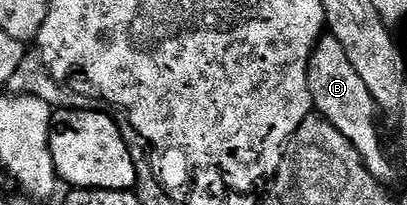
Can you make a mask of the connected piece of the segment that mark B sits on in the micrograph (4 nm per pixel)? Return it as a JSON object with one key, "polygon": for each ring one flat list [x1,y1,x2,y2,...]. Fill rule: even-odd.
{"polygon":[[323,34,314,46,314,52,308,61,308,89,312,93,314,111,336,125,336,129,340,129,340,133,344,133,344,137,352,141,377,179,389,180,390,159,382,152,382,139,378,136,380,112,374,106,372,93,368,93,368,85,364,85,364,80,360,73,356,73,352,61,348,61,344,45,340,45,334,35]]}

